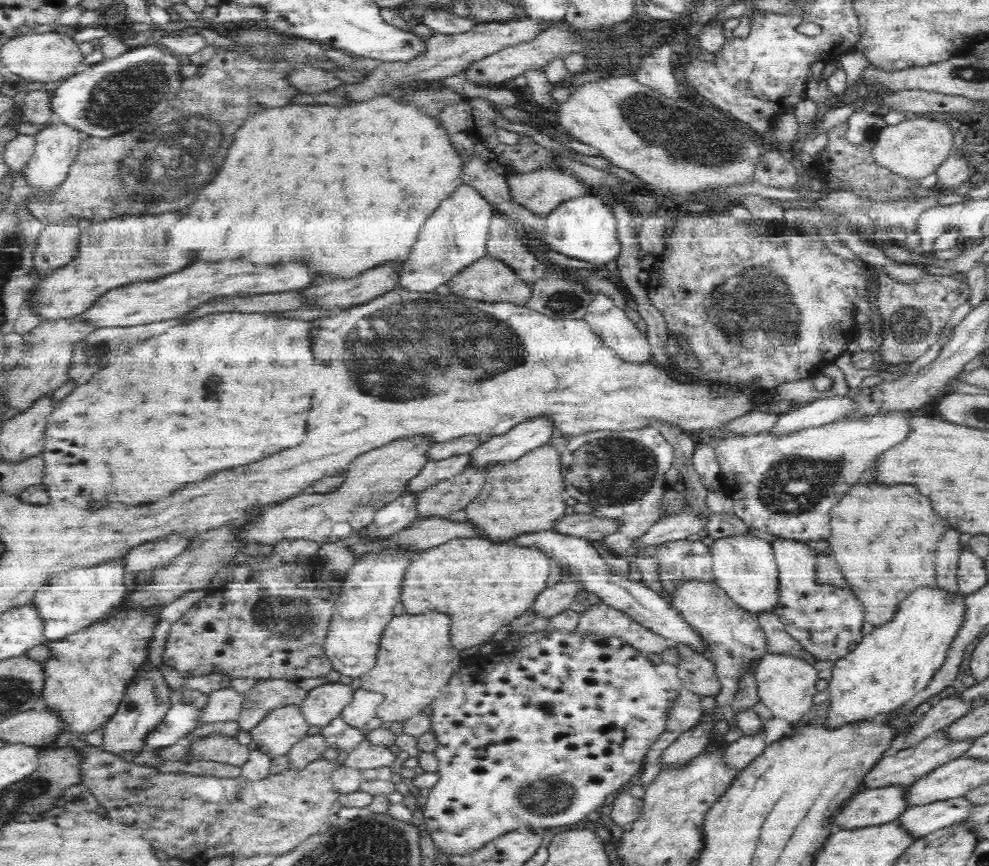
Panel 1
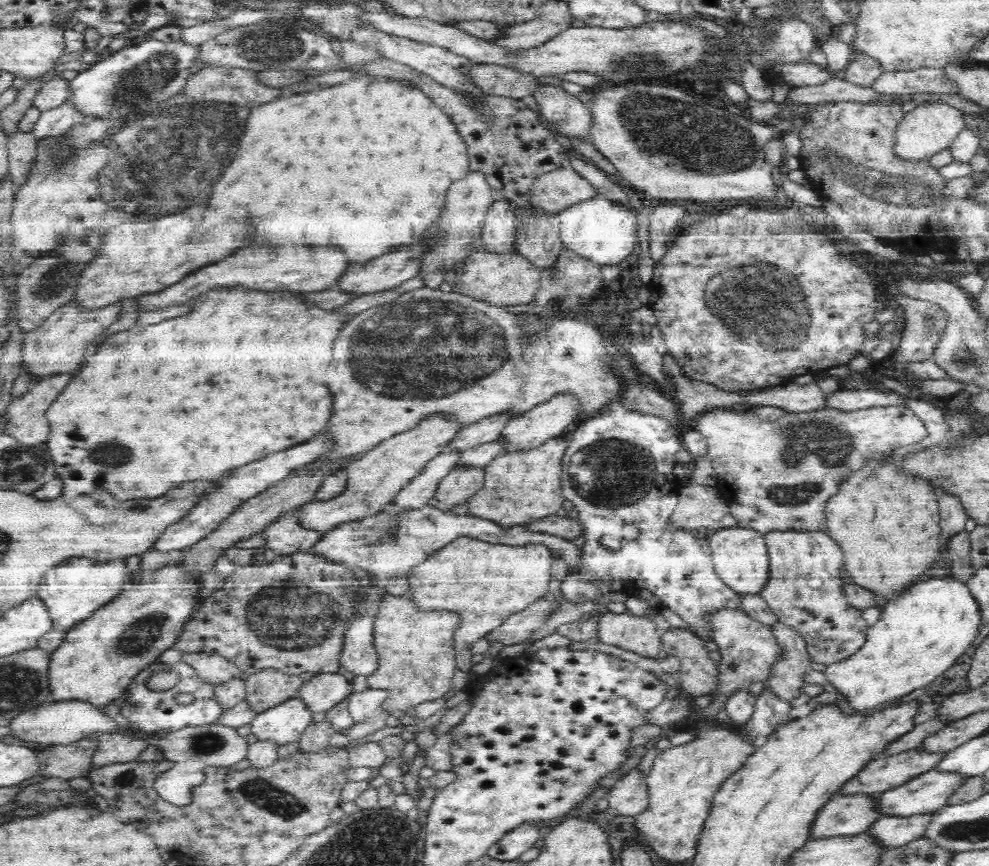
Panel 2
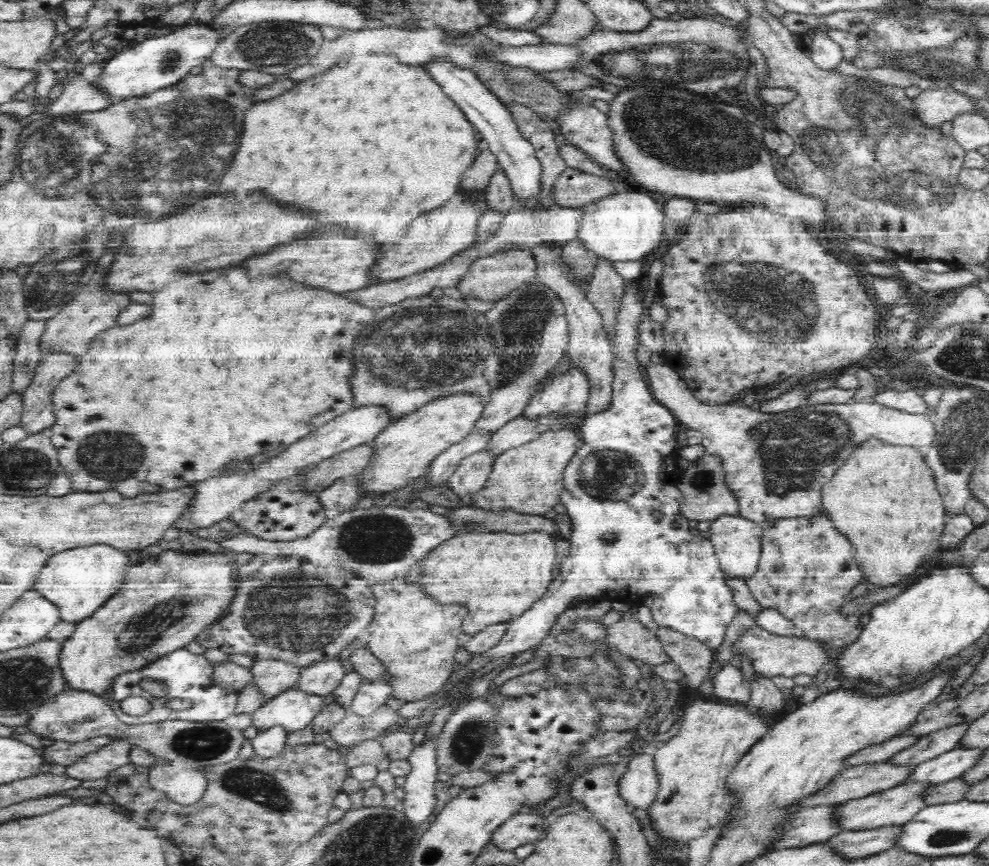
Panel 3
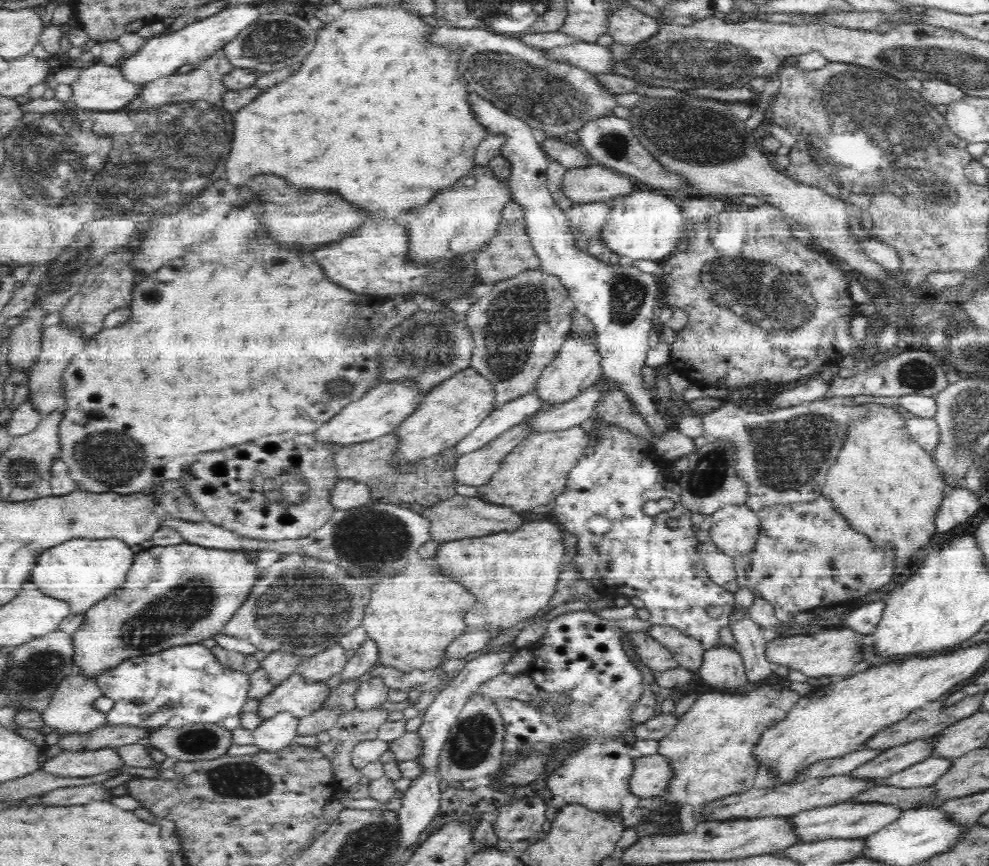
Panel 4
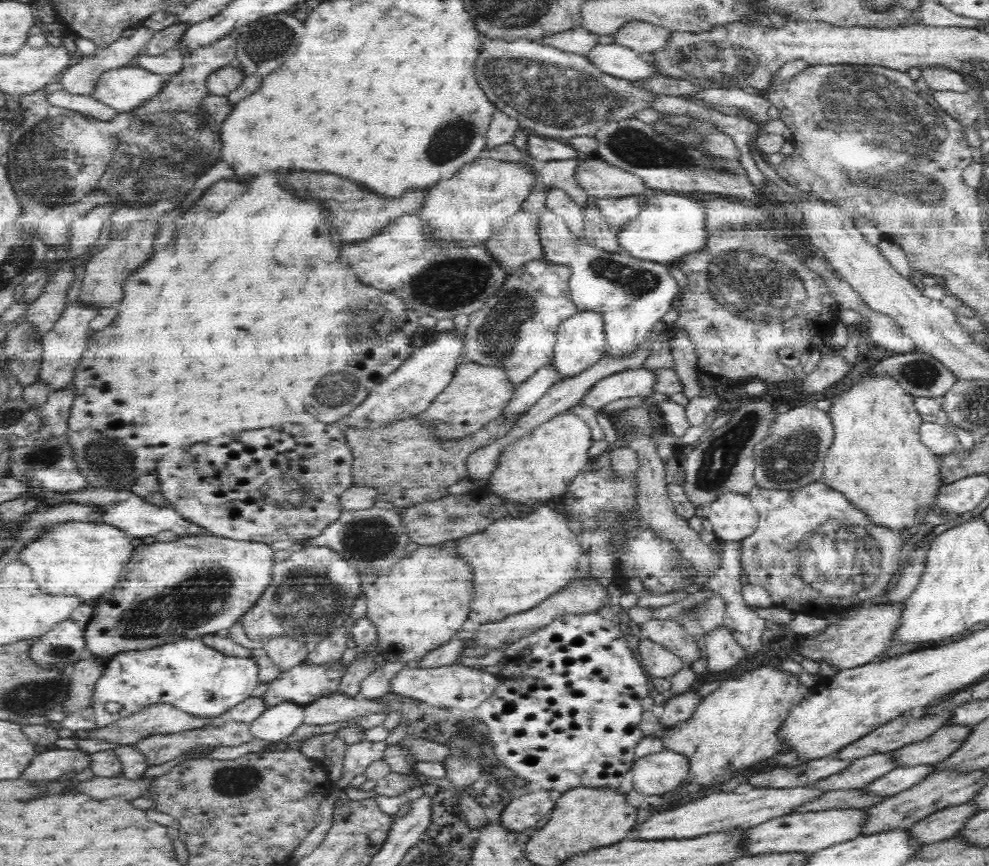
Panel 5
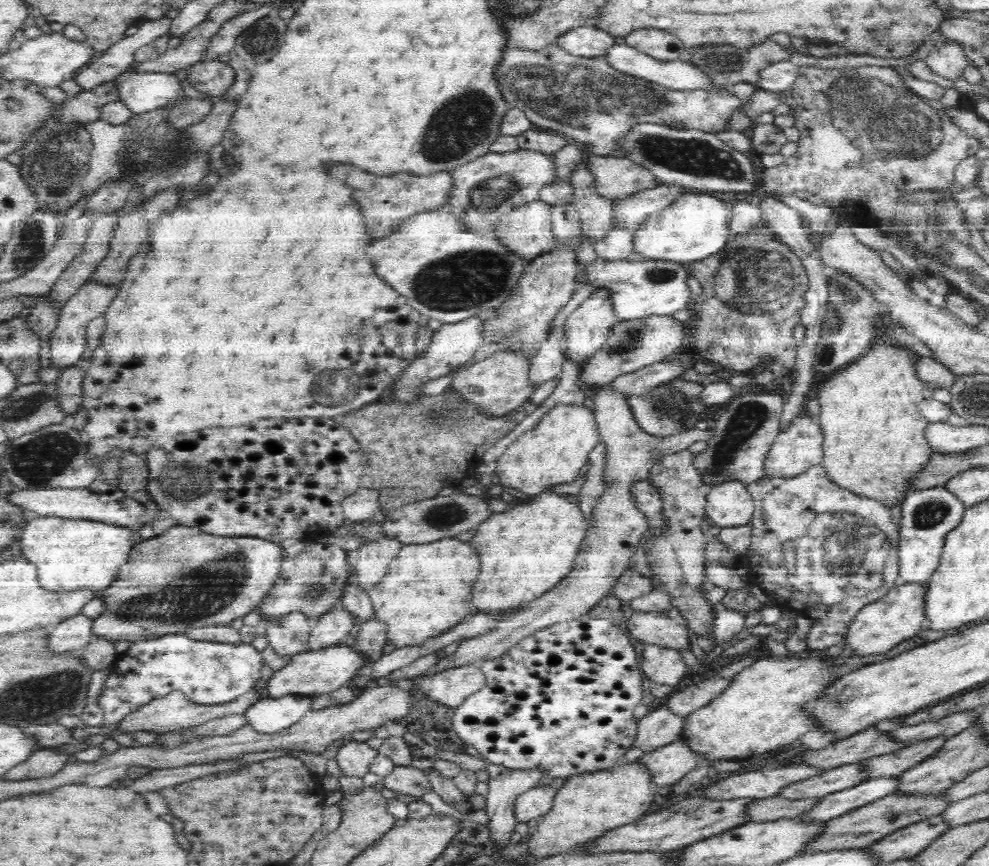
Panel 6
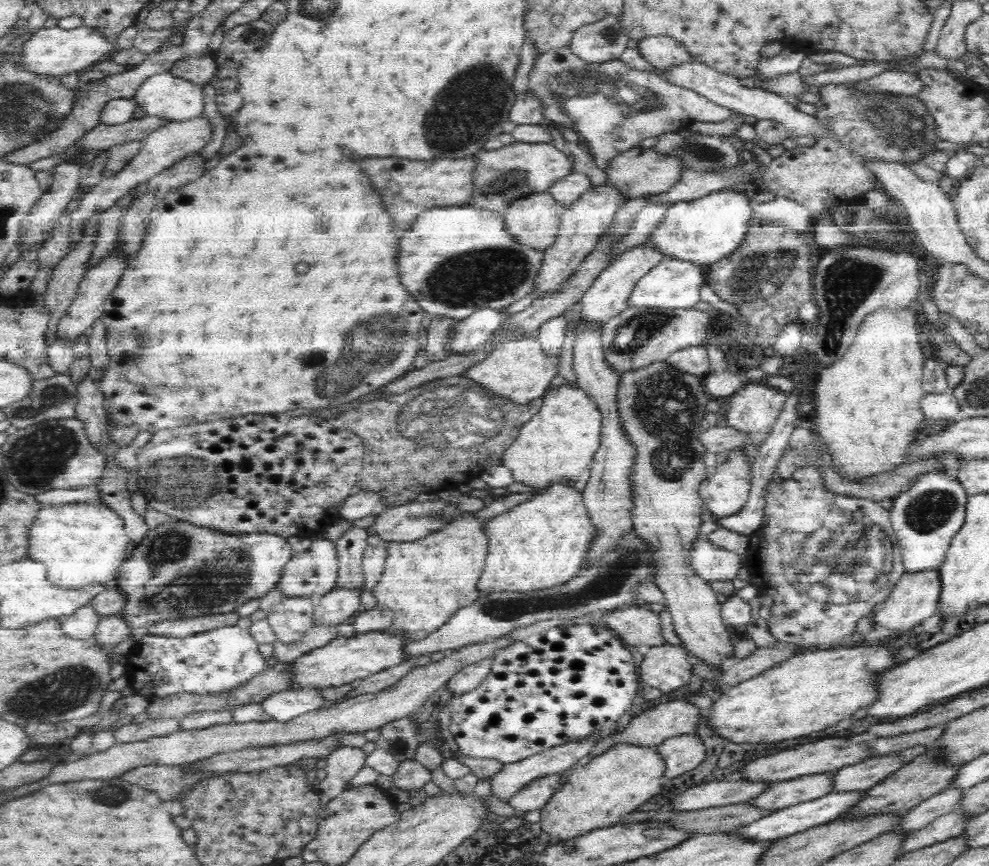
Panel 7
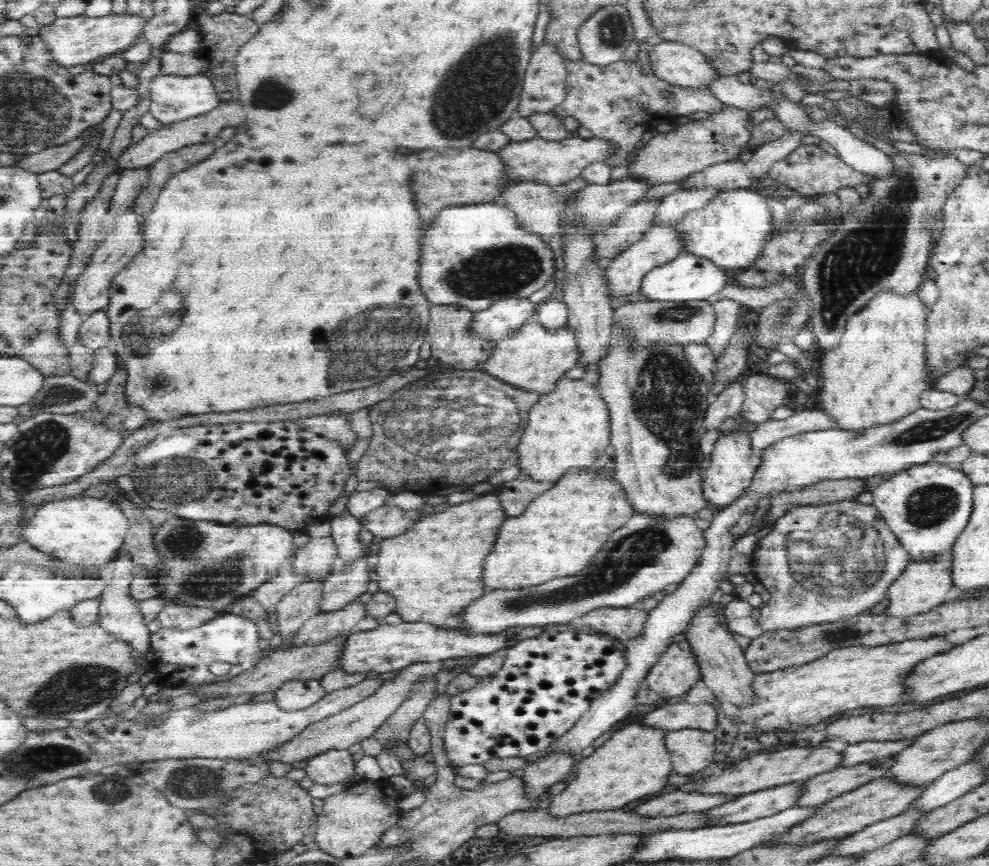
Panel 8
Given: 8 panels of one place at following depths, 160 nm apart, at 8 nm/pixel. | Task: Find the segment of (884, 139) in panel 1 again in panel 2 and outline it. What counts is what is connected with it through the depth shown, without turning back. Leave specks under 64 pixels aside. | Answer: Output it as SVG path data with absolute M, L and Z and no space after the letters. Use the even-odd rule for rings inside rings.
M942 103L916 107L898 123L892 134L893 154L908 163L921 163L946 150L952 141L964 130L962 112Z

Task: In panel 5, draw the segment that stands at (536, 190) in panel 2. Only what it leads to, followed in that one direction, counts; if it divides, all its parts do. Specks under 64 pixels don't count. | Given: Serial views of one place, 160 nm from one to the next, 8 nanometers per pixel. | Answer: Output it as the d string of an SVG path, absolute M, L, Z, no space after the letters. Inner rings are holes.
M597 157L578 161L572 177L590 200L636 196L650 190L638 175L610 166Z

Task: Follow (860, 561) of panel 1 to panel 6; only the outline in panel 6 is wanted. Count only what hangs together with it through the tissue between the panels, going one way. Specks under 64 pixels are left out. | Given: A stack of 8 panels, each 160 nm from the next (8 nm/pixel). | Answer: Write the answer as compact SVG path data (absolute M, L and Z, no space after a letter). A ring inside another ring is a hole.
M874 338L870 348L866 356L834 375L819 391L820 425L825 436L822 466L826 477L837 486L861 498L878 501L890 510L900 508L904 499L916 492L915 476L924 470L934 454L923 435L929 421L919 413L919 402L928 393L913 368L916 355L895 347L886 338Z

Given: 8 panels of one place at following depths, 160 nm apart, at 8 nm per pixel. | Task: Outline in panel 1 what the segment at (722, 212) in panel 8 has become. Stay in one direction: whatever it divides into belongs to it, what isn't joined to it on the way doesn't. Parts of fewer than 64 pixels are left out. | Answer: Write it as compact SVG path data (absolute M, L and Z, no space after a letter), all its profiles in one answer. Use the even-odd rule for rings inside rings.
M595 192L582 195L560 203L552 212L543 217L544 229L541 238L548 248L566 256L596 263L600 268L621 253L617 235L614 209L601 200Z

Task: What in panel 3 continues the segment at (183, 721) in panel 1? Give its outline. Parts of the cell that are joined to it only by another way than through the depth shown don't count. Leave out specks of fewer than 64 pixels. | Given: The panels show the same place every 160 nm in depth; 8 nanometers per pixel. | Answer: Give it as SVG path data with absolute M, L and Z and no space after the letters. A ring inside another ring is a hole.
M185 648L174 650L154 662L148 663L144 668L122 674L117 678L115 686L111 692L113 696L110 698L109 705L115 710L117 717L126 724L139 725L146 723L163 723L166 721L192 721L192 722L208 722L208 721L224 721L230 715L234 715L237 695L226 693L224 689L216 686L213 681L212 665L204 659L202 655L190 653ZM142 678L161 678L167 682L169 691L167 695L155 696L147 693L140 688L138 682ZM140 695L147 698L152 703L152 710L136 718L127 715L121 708L120 702L128 696ZM172 700L190 700L192 706L184 710L170 709Z

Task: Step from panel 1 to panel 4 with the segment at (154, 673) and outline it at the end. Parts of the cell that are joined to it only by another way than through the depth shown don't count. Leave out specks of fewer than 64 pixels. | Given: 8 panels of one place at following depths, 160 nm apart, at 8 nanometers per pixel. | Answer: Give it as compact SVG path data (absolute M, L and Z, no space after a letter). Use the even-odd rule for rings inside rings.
M100 748L77 753L60 753L47 759L41 768L56 776L89 777L106 775L124 766L117 748Z

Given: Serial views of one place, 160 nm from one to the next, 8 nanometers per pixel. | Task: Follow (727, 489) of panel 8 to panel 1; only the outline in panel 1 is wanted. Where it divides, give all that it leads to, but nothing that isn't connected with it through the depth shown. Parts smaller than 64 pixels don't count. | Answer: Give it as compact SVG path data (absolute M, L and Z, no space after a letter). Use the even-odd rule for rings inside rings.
M733 536L715 540L709 548L712 555L712 576L717 585L756 621L764 613L775 614L780 602L779 568L771 543L759 537Z

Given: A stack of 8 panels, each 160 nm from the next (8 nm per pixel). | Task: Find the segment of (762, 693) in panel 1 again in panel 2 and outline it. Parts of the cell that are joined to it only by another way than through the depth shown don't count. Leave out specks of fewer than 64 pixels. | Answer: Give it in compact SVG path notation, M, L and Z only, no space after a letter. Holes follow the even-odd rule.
M778 623L773 634L780 647L780 656L774 664L770 664L768 676L762 683L764 690L789 703L804 694L812 661L808 656L807 642L792 628Z

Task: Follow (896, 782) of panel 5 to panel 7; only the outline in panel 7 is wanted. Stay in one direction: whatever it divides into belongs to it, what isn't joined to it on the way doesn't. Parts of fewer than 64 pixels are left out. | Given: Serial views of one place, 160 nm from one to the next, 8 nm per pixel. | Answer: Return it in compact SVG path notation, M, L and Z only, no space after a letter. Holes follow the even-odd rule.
M858 788L858 790L832 791L830 794L822 796L822 798L815 798L811 801L780 809L769 817L761 818L741 830L744 831L748 837L764 841L802 833L813 827L830 822L835 818L838 819L840 816L844 816L850 809L854 809L855 806L858 806L863 798L868 796L869 790L870 788Z

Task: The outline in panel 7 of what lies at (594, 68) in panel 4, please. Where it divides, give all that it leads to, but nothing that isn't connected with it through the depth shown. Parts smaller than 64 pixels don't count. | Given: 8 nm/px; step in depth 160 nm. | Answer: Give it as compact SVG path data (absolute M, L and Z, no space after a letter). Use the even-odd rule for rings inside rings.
M625 47L616 58L620 59L620 61L630 69L648 72L662 77L662 79L670 85L680 86L698 92L698 94L701 94L704 98L708 98L708 100L725 106L730 110L755 116L758 119L782 123L789 134L793 133L801 136L809 136L812 132L820 132L820 127L818 127L816 119L814 119L812 115L807 115L796 109L791 99L787 99L782 95L774 95L774 93L762 91L762 89L744 88L744 86L740 85L735 76L718 72L715 68L702 62L691 59L676 64L676 66L658 68L651 62L648 62L636 47Z

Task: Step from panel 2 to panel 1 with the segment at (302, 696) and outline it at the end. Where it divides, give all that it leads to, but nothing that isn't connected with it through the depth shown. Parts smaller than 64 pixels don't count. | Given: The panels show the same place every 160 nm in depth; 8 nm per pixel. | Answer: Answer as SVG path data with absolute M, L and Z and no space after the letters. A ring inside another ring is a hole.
M347 681L320 685L308 692L308 696L299 704L306 723L321 730L329 725L352 702L353 690Z

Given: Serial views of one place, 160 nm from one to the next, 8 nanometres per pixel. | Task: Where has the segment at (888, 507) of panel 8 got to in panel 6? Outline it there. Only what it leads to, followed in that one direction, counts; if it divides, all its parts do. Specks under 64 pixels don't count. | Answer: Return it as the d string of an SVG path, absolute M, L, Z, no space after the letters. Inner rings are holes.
M943 488L916 489L901 506L899 530L899 583L926 585L940 560L944 536L956 528L965 513L965 506Z

